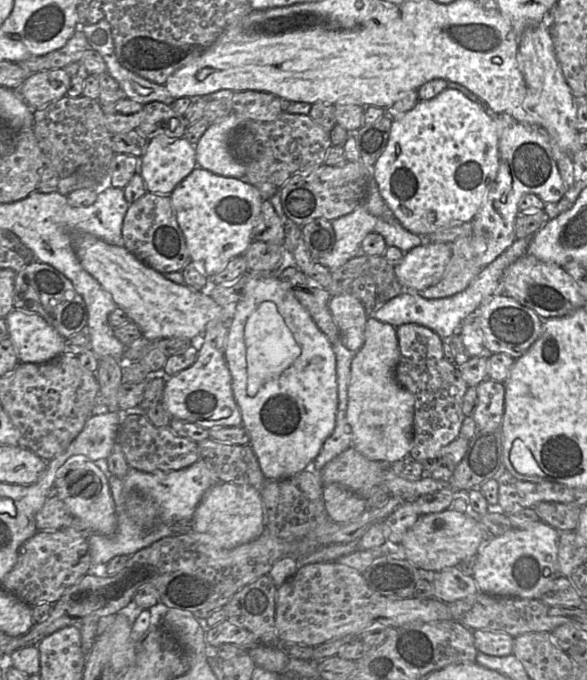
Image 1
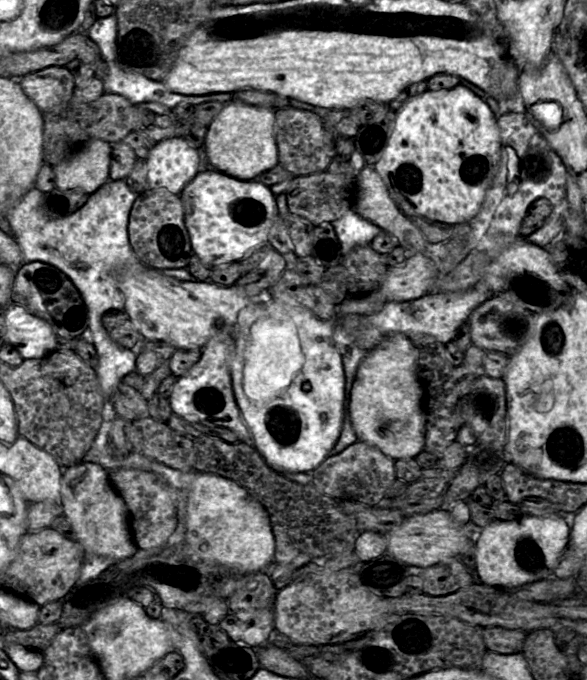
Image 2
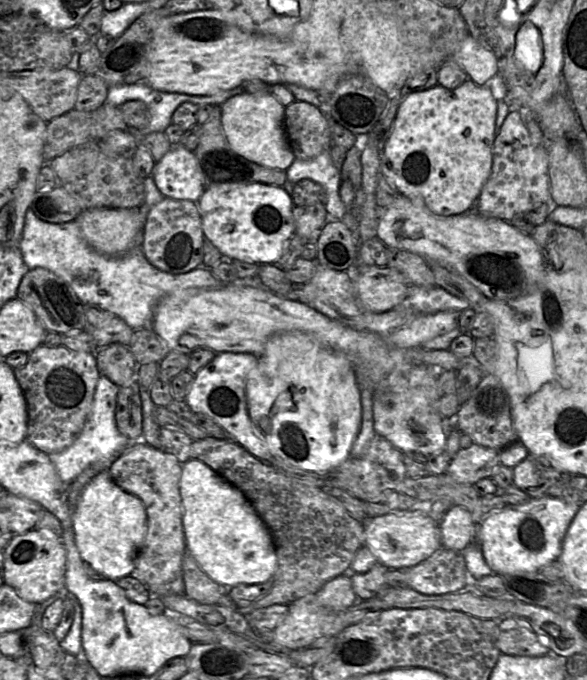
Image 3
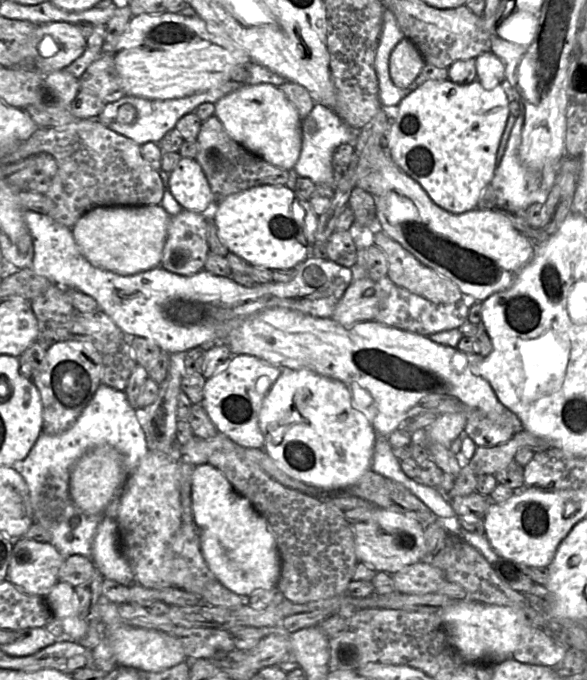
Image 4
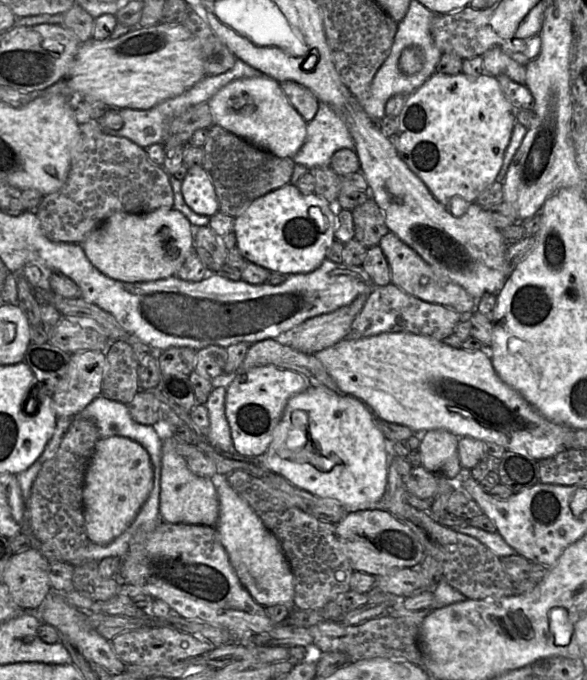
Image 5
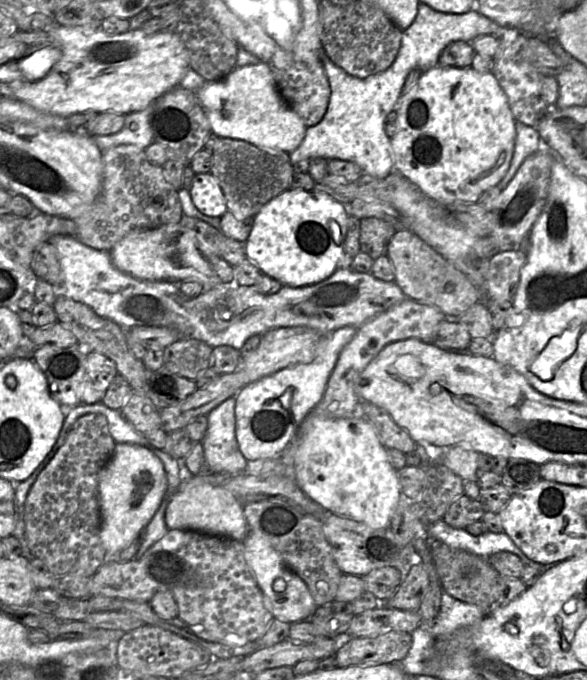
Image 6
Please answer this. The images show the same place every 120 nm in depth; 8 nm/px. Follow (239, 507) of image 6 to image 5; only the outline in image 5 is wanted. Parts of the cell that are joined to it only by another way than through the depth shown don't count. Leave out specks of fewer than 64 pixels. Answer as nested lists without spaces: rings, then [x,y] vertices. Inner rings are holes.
[[[160,418],[153,426],[162,441],[160,516],[166,523],[200,524],[215,527],[219,518],[219,500],[210,478],[194,474],[186,459],[176,450],[175,428]]]

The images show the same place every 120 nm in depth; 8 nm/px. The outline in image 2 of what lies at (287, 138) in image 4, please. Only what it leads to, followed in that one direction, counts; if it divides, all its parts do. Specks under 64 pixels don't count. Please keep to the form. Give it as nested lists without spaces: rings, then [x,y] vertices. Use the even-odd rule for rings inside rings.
[[[240,101],[222,103],[225,103],[225,106],[207,127],[203,143],[211,168],[238,180],[253,180],[260,173],[279,164],[274,136],[275,109],[256,107]]]

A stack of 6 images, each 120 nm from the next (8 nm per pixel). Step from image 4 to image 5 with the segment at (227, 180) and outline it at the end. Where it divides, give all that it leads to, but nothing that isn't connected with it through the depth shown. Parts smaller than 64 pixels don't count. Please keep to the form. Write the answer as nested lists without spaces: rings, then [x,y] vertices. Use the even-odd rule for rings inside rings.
[[[217,124],[208,128],[202,148],[202,167],[214,186],[219,212],[232,217],[240,215],[258,197],[289,183],[295,165],[292,157],[278,157]]]

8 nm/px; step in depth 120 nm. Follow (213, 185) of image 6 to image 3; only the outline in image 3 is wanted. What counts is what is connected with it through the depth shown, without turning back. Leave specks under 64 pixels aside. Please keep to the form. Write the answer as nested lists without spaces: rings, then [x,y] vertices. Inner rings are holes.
[[[174,145],[156,162],[152,177],[164,197],[197,202],[205,190],[204,178],[195,156],[182,145]]]

